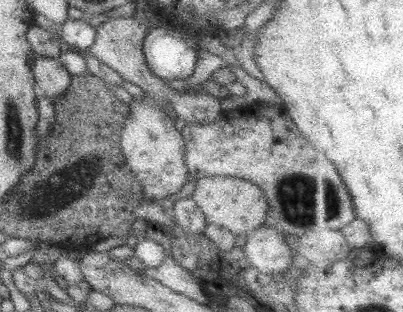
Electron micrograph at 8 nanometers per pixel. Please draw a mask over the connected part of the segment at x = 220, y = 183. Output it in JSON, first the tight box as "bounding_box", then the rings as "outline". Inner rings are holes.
{"bounding_box":[192,176,268,237],"outline":[[[211,176],[196,180],[192,197],[204,212],[207,224],[221,226],[235,237],[246,237],[256,228],[265,225],[268,216],[268,200],[257,184],[233,176]]]}

